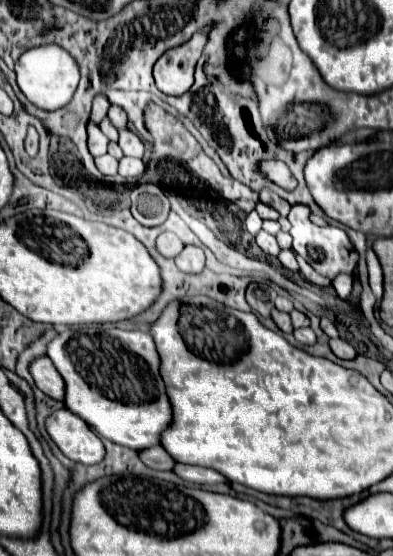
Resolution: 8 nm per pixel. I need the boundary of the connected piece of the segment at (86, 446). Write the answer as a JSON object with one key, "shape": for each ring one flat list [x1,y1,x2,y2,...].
{"shape":[[60,408,46,418,46,432,72,462,98,464,106,454,102,440,94,430,66,408]]}

